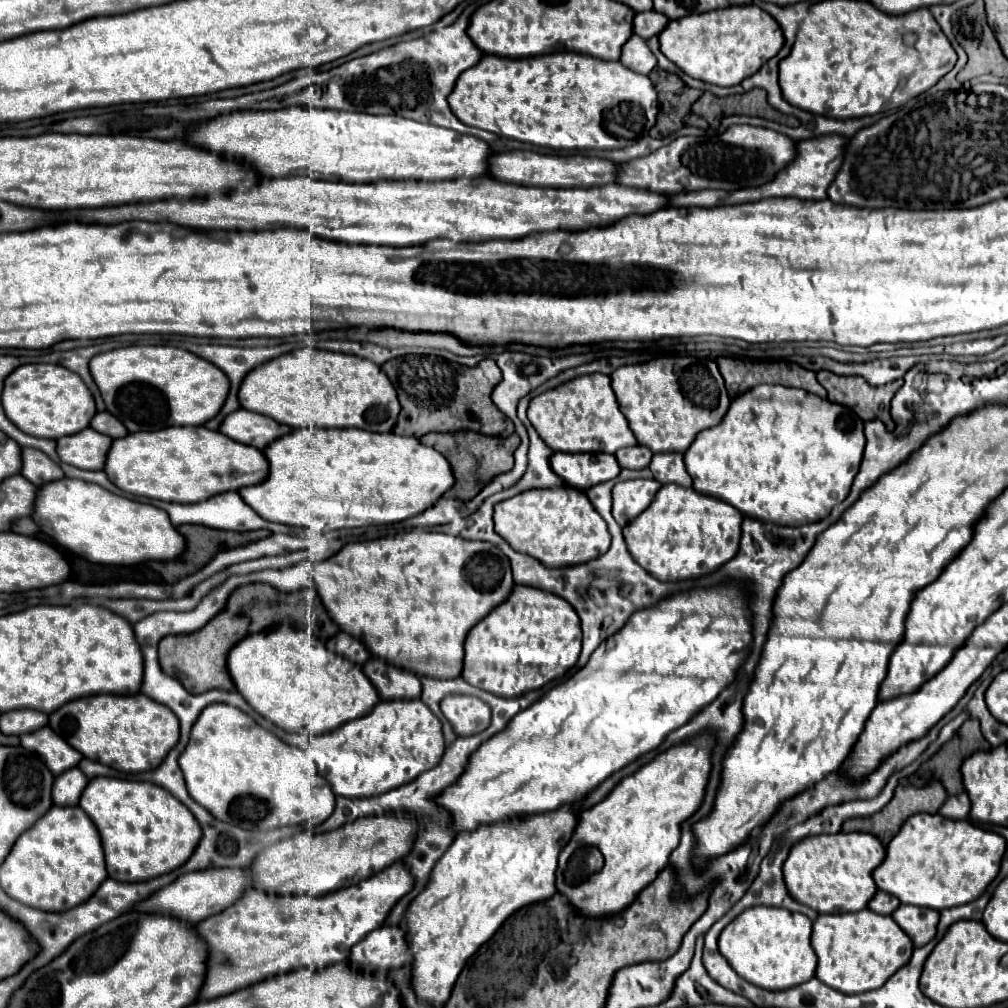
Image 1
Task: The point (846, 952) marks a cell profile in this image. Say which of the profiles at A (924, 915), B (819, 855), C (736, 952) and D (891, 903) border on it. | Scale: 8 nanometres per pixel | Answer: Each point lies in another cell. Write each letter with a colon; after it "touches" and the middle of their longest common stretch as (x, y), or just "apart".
A: touches (903, 931)
B: touches (842, 912)
C: touches (813, 949)
D: touches (878, 913)

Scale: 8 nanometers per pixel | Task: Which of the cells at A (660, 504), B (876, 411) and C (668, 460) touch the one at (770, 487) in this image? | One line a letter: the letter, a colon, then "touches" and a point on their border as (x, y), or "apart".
A: touches (719, 498)
B: touches (846, 406)
C: touches (687, 470)

